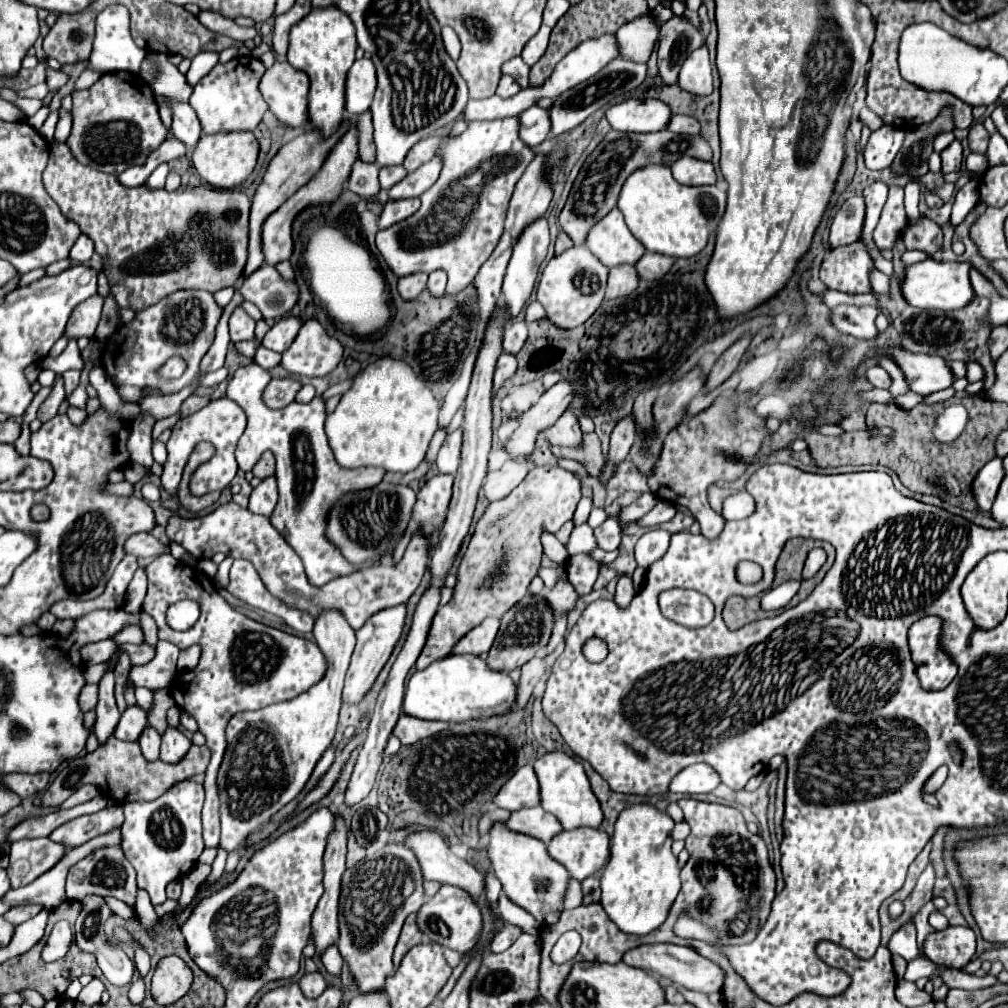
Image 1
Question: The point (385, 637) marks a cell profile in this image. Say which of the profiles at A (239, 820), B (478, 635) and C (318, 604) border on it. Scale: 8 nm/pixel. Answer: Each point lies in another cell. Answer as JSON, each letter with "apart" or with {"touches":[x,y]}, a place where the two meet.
{"A":{"touches":[348,666]},"B":"apart","C":{"touches":[380,610]}}

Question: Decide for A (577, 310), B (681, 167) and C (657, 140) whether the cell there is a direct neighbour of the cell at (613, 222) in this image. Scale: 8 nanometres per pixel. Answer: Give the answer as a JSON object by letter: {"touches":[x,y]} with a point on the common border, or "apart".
{"A":{"touches":[596,256]},"B":"apart","C":{"touches":[598,222]}}

